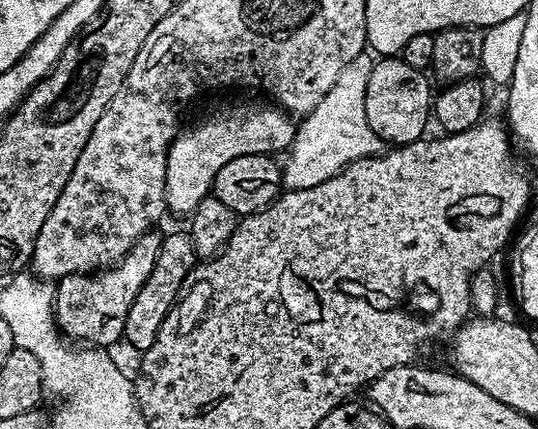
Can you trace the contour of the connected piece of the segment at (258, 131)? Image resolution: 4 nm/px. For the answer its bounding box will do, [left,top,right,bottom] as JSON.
[164,104,297,217]

